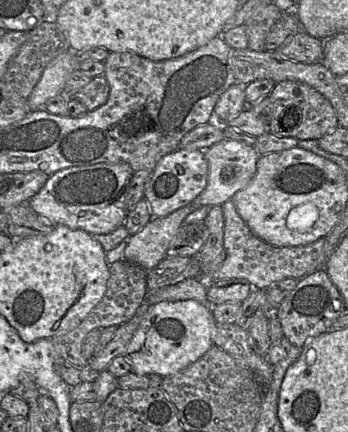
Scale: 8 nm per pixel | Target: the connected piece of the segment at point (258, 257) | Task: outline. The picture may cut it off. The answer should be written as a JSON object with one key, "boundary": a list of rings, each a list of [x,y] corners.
{"boundary":[[[232,199],[222,205],[224,217],[224,249],[225,260],[221,268],[215,273],[214,281],[228,278],[246,279],[253,289],[265,290],[275,282],[285,278],[301,278],[317,270],[317,260],[321,255],[325,238],[313,243],[296,247],[276,247],[257,237],[237,212]]]}

